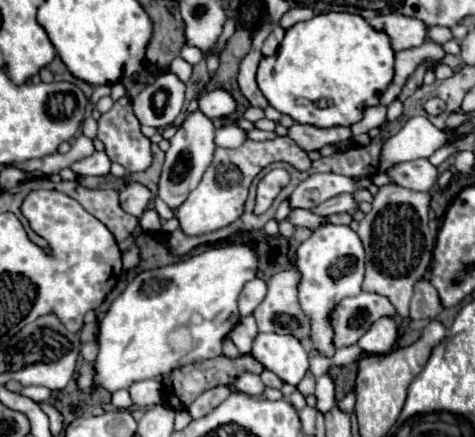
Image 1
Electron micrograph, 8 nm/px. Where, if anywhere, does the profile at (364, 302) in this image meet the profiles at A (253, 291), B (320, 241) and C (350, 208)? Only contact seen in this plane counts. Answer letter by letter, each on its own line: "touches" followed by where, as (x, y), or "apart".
A: apart
B: touches (344, 298)
C: apart

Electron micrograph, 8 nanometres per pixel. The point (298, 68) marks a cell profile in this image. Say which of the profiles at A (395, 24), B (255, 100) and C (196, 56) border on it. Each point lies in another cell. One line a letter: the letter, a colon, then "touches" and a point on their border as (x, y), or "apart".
A: touches (382, 32)
B: touches (257, 83)
C: apart

